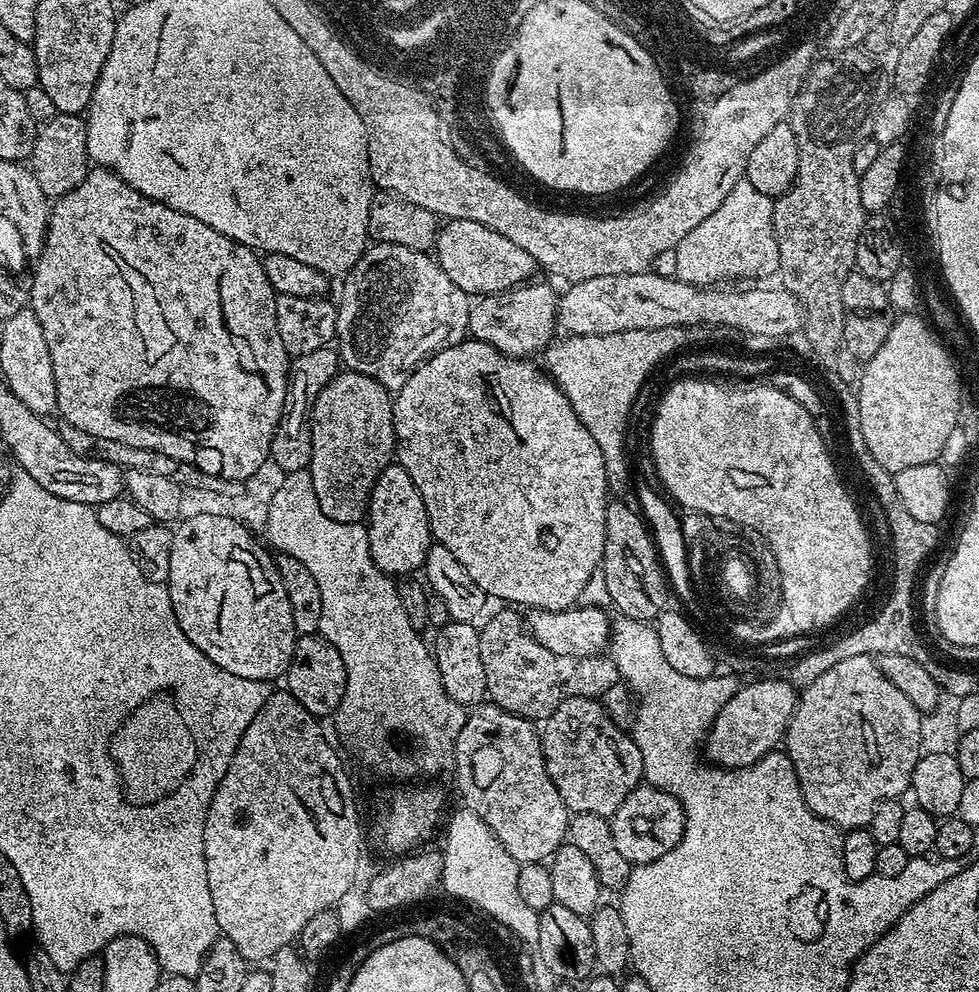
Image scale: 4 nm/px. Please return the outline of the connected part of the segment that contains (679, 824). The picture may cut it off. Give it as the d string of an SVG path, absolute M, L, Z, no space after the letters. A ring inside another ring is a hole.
M641 786L626 794L626 802L618 806L618 810L610 818L610 823L616 849L626 857L626 862L633 866L649 864L680 844L684 833L684 811L678 798L674 798L669 792Z

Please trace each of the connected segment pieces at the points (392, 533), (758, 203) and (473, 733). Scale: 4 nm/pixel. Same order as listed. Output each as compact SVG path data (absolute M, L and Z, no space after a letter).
M398 462L390 463L372 491L366 517L370 554L376 565L393 578L404 576L407 572L419 573L426 562L426 554L434 543L430 522L426 518L426 506L414 478Z
M747 178L734 182L734 190L722 198L722 206L678 242L675 278L699 286L720 286L723 280L756 282L759 276L775 277L780 259L772 225L773 203L773 197L762 194Z
M491 702L475 705L465 715L462 734L458 734L456 739L455 768L456 788L464 799L463 807L469 808L486 822L511 858L519 865L551 861L560 845L565 843L570 813L546 770L542 736L533 721L518 714L510 714Z

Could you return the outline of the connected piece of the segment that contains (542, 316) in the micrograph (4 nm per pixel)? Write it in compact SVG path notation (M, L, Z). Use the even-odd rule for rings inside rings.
M525 282L504 292L481 296L468 310L468 336L481 340L504 356L528 358L548 347L557 331L556 303L558 292L548 284Z

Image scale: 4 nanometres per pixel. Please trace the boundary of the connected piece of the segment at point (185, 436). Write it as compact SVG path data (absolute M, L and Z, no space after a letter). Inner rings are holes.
M96 166L89 170L81 184L74 186L74 190L59 197L51 205L48 233L44 235L44 250L35 257L34 264L36 269L32 272L30 283L30 307L38 322L42 322L42 334L46 334L46 346L50 346L56 412L64 415L65 425L86 430L86 434L91 436L114 438L114 442L126 442L126 446L138 446L166 454L175 460L194 464L206 474L214 474L224 480L247 482L264 463L269 463L268 451L276 427L280 425L280 415L284 413L284 400L288 397L290 357L278 334L277 295L270 286L270 278L266 278L266 270L256 249L234 242L226 238L226 234L218 234L214 226L206 226L206 222L198 222L198 218L190 218L190 214L182 214L162 202L146 198L146 194L134 190L134 186L122 182L118 174ZM116 230L120 230L118 234L122 236L140 236L140 244L130 244L130 250L136 256L134 260L122 254L110 254L106 258L108 246L102 246L100 250L100 240L104 236L116 236L112 234Z

